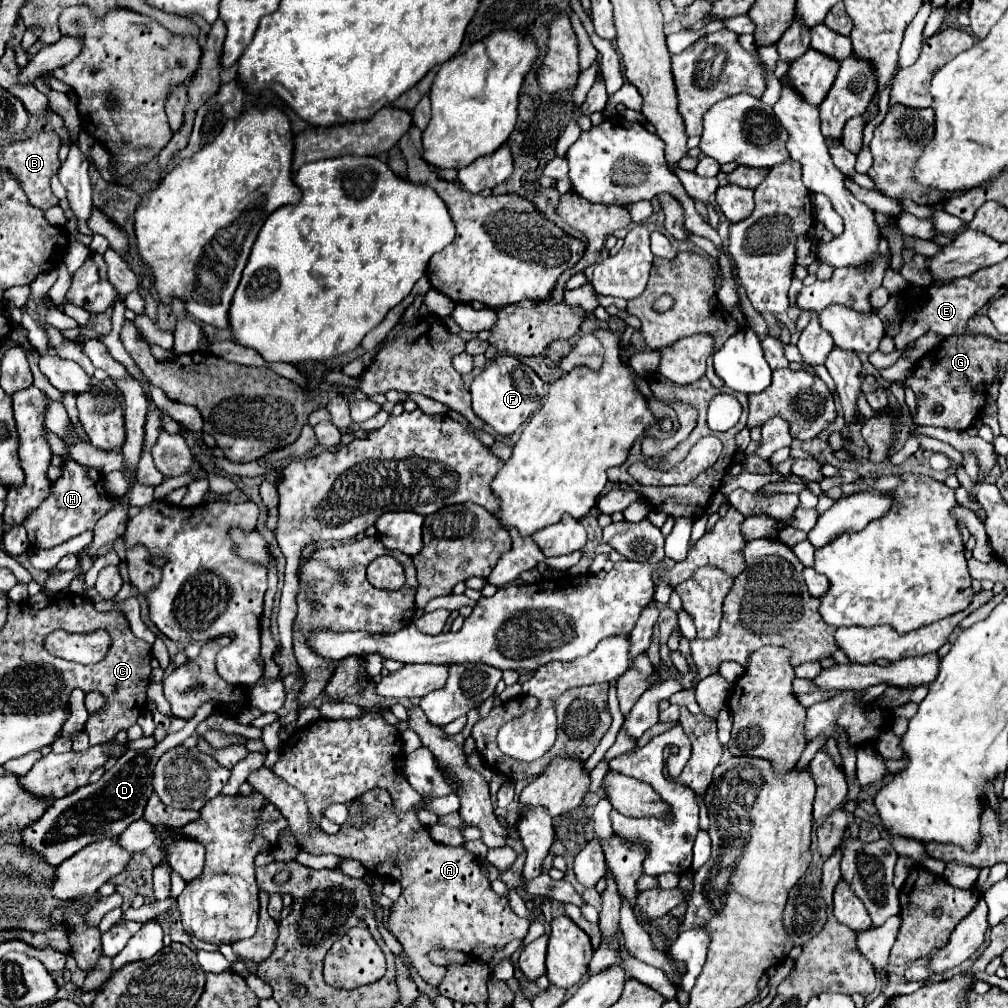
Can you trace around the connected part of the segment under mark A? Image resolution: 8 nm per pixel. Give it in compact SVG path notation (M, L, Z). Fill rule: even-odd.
M266 766L252 772L248 782L254 788L260 788L260 792L264 792L264 796L268 796L268 800L272 800L284 816L288 816L292 830L300 836L300 850L310 854L354 858L366 870L402 884L402 896L394 902L388 930L404 946L418 974L434 988L444 976L444 966L434 966L428 960L430 950L444 946L448 950L460 950L478 960L486 960L502 950L510 940L526 936L530 922L516 916L508 906L508 900L494 894L488 878L476 864L476 856L462 846L454 848L434 842L428 828L418 822L416 812L408 812L408 816L376 816L368 828L360 830L354 830L348 822L344 822L338 834L322 834L316 830L310 832L308 808L296 788L284 784L280 778L274 778Z

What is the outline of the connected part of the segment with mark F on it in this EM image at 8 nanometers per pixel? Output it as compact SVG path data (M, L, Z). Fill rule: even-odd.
M498 356L492 364L488 364L472 382L472 408L476 416L490 426L500 436L512 436L530 414L534 414L544 402L544 382L540 376L526 364L522 364L516 356Z

